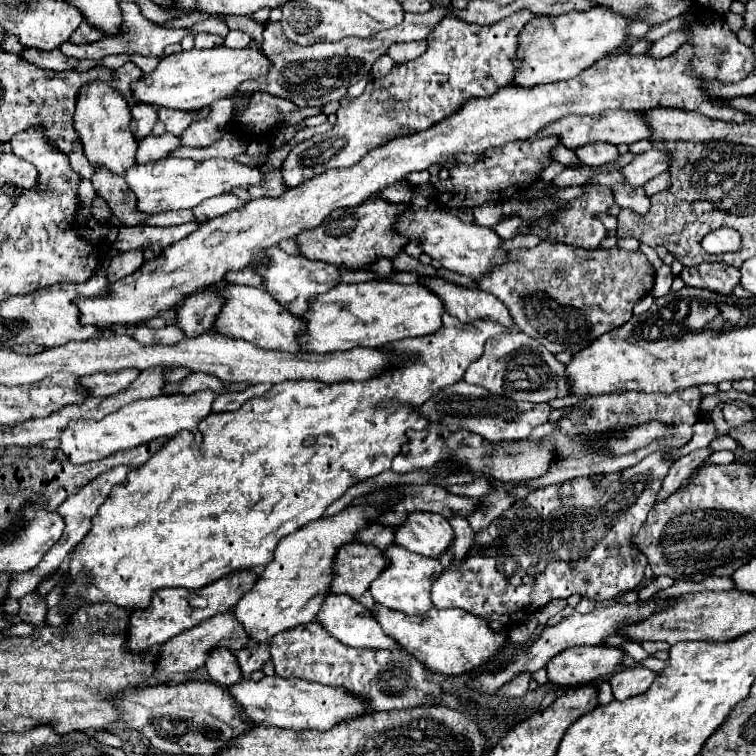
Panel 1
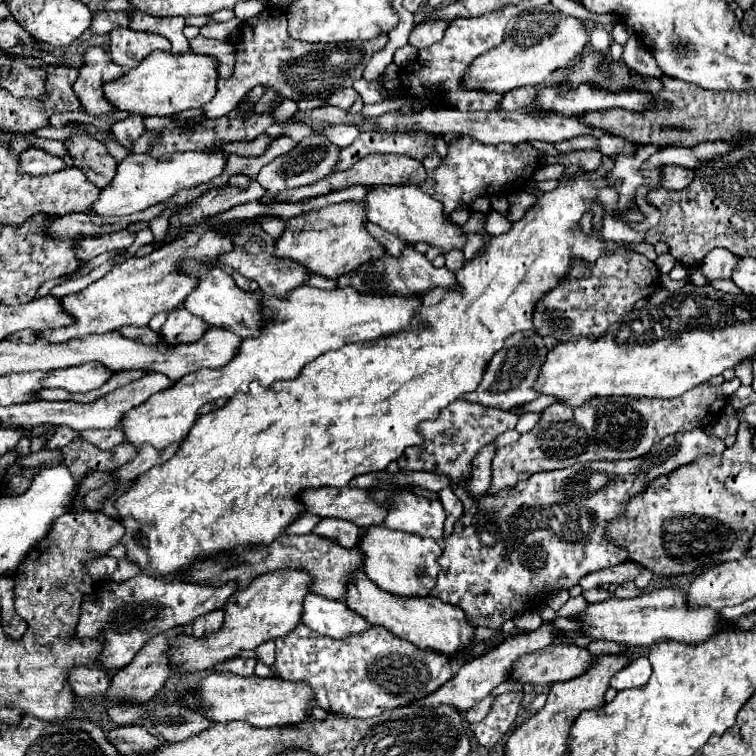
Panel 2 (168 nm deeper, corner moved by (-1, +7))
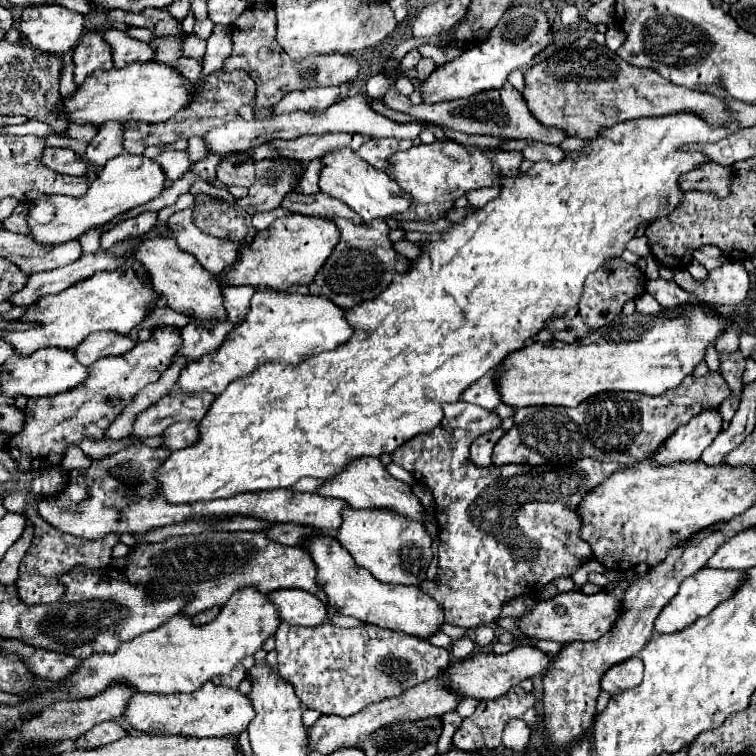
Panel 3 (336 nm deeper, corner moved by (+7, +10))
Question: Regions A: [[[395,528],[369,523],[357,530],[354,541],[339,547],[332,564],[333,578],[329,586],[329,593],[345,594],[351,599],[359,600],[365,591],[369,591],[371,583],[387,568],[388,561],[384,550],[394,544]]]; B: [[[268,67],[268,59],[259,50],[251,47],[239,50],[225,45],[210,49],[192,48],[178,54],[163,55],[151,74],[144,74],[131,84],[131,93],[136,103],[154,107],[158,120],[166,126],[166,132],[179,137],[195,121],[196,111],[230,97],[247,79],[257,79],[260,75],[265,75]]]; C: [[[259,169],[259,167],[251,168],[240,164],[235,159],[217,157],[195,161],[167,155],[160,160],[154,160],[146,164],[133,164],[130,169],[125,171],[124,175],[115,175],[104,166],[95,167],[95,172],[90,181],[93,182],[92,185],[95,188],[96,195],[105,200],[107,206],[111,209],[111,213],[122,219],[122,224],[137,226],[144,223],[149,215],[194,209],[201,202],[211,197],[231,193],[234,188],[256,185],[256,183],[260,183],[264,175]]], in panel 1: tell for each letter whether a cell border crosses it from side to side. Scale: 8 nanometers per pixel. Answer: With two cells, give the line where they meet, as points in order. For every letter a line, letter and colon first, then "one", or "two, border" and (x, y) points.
A: two, border (353, 541), (371, 544), (383, 551)
B: two, border (157, 110), (159, 108), (167, 108), (180, 111), (191, 110), (194, 112)
C: two, border (124, 175), (126, 185), (135, 197), (135, 207), (140, 212), (150, 214)

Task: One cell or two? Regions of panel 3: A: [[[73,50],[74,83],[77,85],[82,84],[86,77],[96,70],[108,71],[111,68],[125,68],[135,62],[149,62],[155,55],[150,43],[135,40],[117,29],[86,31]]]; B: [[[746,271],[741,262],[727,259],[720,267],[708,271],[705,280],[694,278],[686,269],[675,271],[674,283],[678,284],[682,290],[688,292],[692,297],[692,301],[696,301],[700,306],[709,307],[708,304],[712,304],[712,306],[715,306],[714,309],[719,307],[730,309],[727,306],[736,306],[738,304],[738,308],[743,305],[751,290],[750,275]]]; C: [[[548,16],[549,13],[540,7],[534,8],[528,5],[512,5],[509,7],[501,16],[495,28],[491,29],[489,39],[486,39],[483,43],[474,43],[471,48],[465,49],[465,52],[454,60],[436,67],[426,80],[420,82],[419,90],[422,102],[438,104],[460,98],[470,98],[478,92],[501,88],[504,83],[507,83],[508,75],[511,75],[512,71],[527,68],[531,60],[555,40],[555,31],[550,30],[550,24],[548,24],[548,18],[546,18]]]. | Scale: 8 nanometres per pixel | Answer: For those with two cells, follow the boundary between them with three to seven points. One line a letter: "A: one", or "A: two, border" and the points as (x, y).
A: two, border (102, 31), (102, 36), (109, 44), (111, 50), (113, 67)
B: one
C: one

